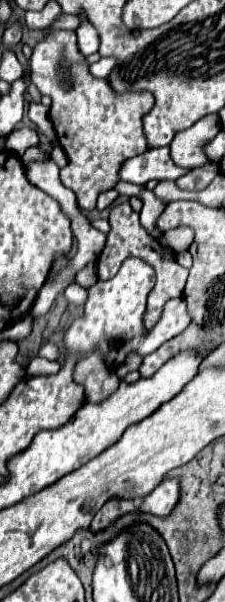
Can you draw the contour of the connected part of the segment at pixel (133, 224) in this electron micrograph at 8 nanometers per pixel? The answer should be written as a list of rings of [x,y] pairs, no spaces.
[[[122,203],[122,205],[116,205],[112,211],[110,211],[110,233],[108,233],[108,239],[106,239],[106,247],[104,251],[100,253],[100,263],[98,263],[98,277],[100,279],[110,279],[112,275],[118,273],[120,269],[120,263],[126,259],[126,257],[142,257],[148,265],[154,267],[156,271],[156,285],[152,289],[152,293],[148,295],[148,311],[146,311],[146,327],[150,329],[154,325],[154,321],[160,317],[162,313],[162,305],[172,299],[172,297],[180,297],[182,295],[182,289],[186,285],[186,277],[188,277],[188,269],[184,269],[182,265],[178,265],[176,261],[176,255],[172,249],[164,249],[160,245],[158,239],[154,239],[152,235],[148,235],[144,231],[144,227],[140,225],[140,219],[138,219],[138,213],[130,207],[130,203]]]

